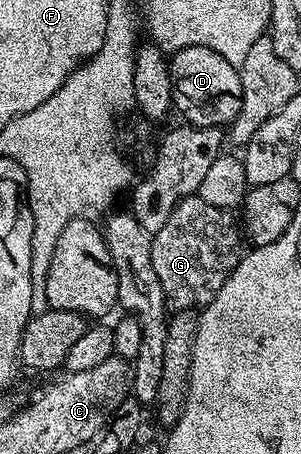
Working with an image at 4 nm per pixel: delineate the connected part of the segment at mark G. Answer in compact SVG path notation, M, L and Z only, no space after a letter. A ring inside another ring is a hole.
M200 195L181 199L161 230L154 232L152 241L152 265L163 286L166 304L174 310L201 309L214 299L215 293L225 284L227 277L237 267L243 254L243 233L240 224L228 208L210 205Z

